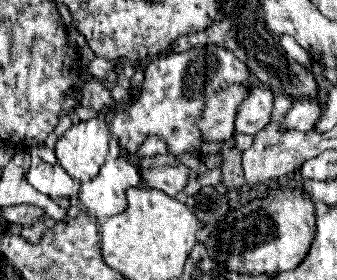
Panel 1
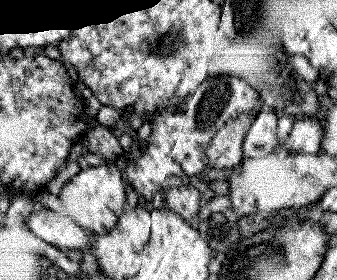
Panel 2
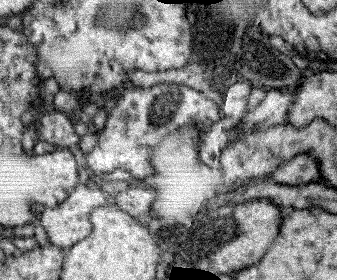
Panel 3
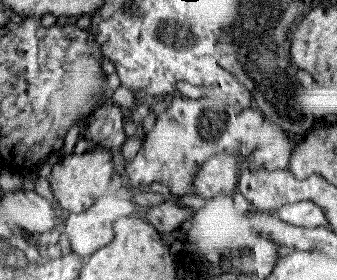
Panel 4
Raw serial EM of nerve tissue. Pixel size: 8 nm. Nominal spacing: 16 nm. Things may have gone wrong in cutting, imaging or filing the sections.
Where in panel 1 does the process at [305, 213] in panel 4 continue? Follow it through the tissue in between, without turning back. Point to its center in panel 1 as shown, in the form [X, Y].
[331, 164]

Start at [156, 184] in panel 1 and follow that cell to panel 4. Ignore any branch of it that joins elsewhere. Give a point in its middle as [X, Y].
[165, 216]

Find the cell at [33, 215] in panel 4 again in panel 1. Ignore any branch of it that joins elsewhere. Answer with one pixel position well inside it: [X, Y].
[52, 180]

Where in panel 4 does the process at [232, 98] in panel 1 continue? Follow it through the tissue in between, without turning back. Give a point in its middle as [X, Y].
[219, 174]

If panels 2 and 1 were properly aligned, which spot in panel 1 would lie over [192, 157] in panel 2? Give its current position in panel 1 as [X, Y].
[180, 130]

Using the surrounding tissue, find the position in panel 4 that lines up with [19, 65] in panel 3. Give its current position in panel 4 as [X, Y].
[84, 61]

